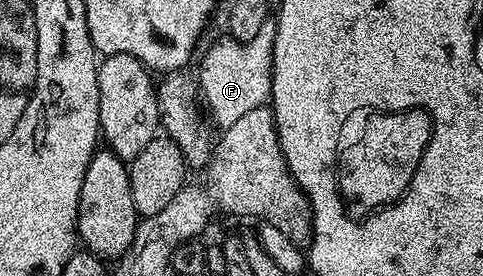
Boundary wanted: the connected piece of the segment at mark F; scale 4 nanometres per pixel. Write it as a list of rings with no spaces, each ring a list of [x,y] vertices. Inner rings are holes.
[[[275,22],[264,23],[256,37],[247,42],[238,42],[236,38],[222,35],[222,38],[202,57],[202,66],[196,72],[196,85],[200,90],[205,108],[210,108],[209,116],[214,116],[213,124],[225,127],[236,123],[248,111],[266,105],[271,100],[270,88],[274,78],[274,27]]]

